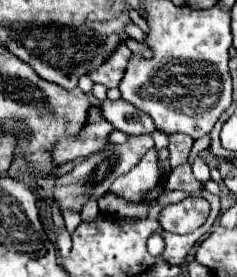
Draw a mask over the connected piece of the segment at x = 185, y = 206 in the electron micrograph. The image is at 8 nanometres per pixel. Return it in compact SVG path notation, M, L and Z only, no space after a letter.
M188 197L180 203L168 205L160 211L158 221L164 231L170 233L192 233L198 229L210 213L210 203L200 197Z

